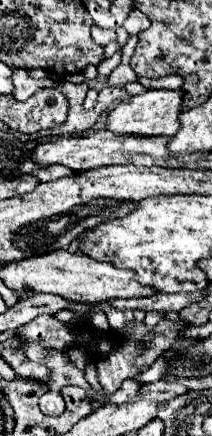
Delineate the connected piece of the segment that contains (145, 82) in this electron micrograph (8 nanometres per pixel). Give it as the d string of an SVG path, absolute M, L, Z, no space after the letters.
M177 74L168 75L159 79L150 79L146 77L138 77L137 82L148 89L180 89L184 79Z

